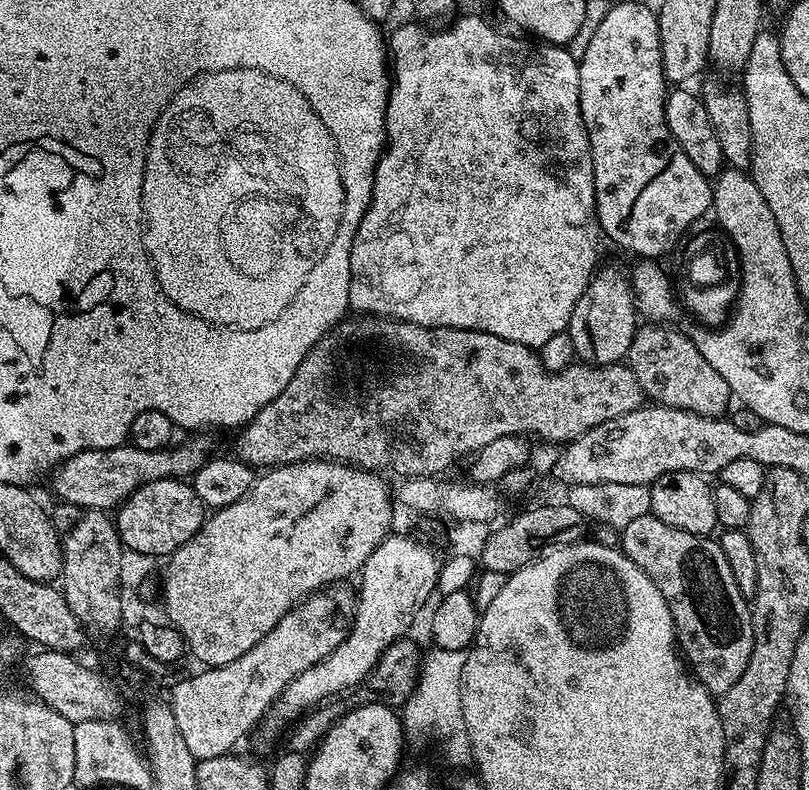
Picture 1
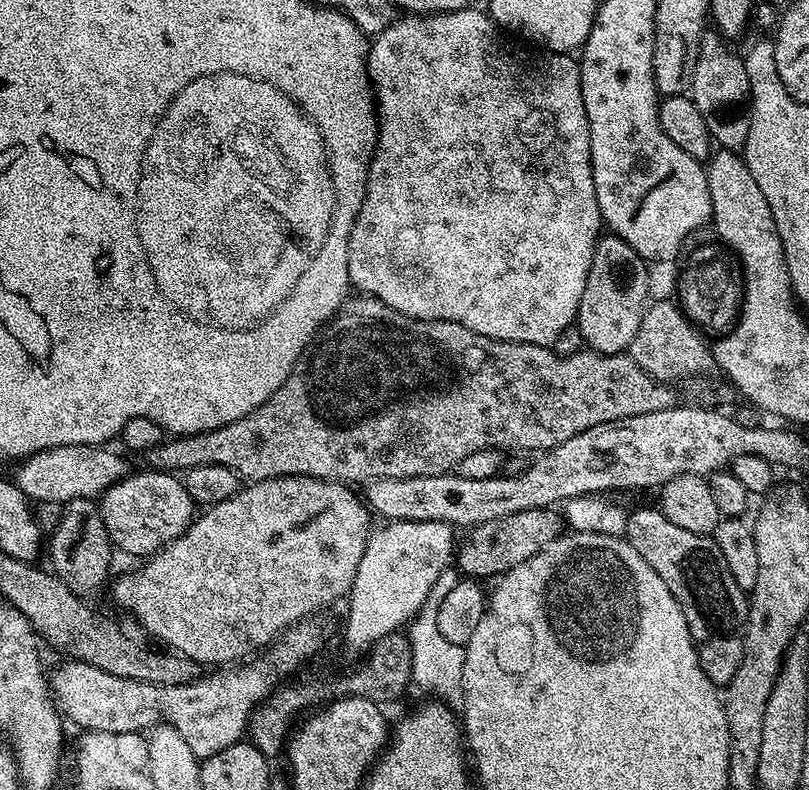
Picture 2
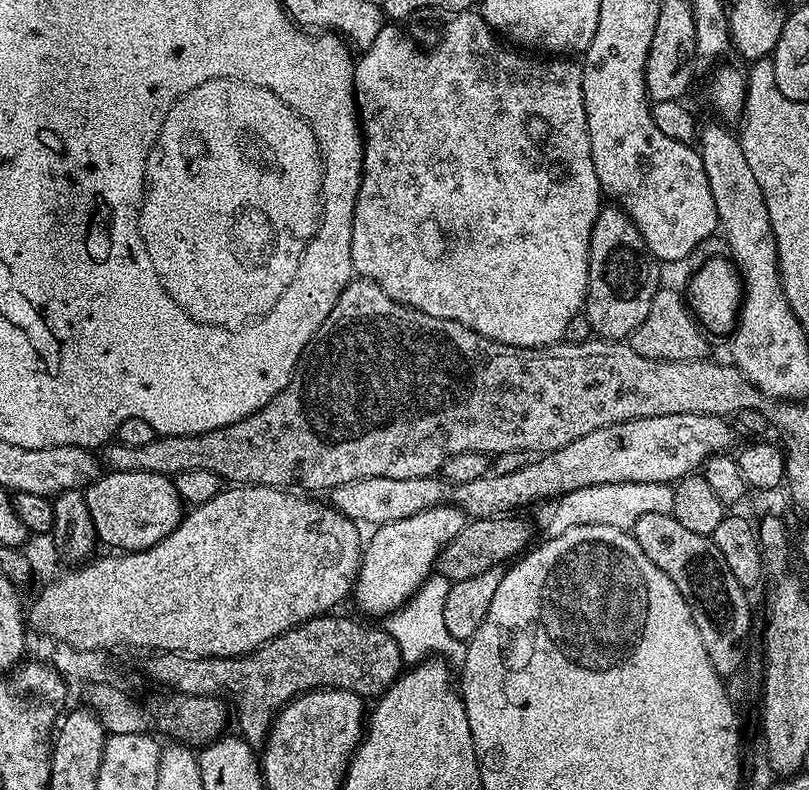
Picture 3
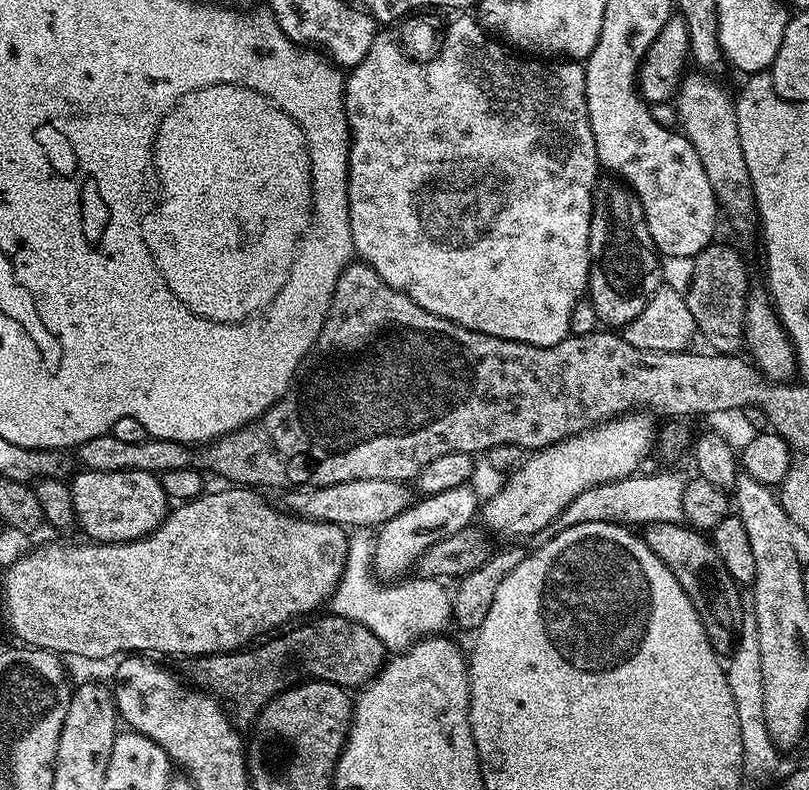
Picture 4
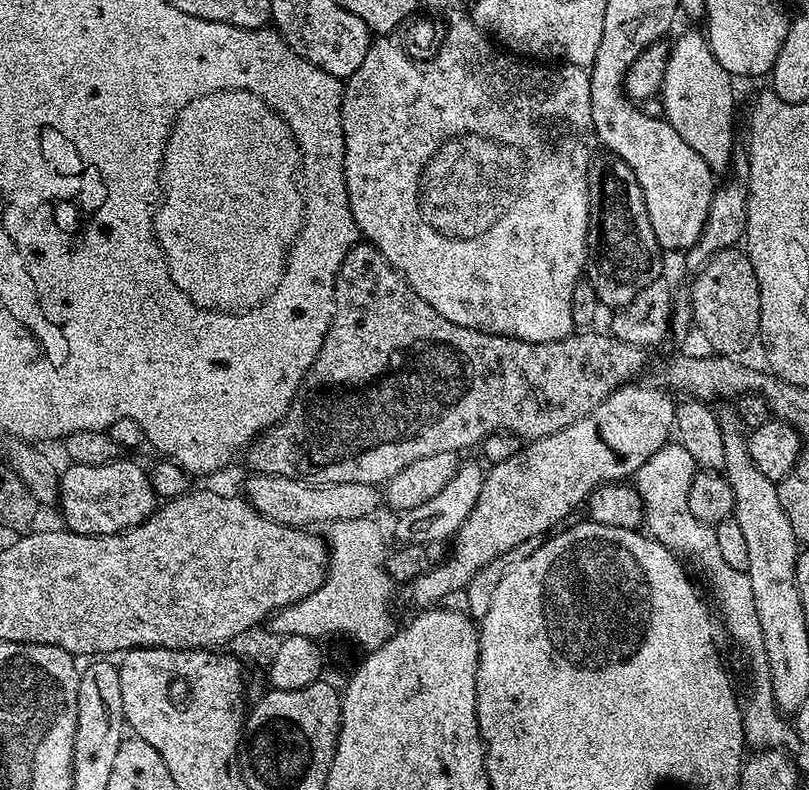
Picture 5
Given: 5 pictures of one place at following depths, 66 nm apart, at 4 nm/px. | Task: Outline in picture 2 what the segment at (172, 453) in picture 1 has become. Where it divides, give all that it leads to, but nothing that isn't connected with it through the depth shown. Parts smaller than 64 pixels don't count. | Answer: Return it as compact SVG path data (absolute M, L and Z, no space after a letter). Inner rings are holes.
M67 444L47 448L32 456L25 456L15 465L14 483L32 502L58 502L66 505L72 499L99 498L112 484L129 475L130 467L116 452L107 452L98 444Z

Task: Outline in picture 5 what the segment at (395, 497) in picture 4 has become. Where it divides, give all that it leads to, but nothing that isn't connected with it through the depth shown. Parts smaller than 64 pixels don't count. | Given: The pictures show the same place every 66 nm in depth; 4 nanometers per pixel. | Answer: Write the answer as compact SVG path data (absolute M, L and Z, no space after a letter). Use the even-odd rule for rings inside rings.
M257 472L255 474L249 475L249 480L244 484L244 492L242 491L243 499L248 501L248 505L254 510L258 510L258 514L262 514L266 518L270 518L274 522L279 524L285 524L291 528L303 528L307 529L309 526L316 526L312 524L324 524L323 526L330 526L334 522L339 520L357 520L363 516L371 517L373 515L372 511L376 507L381 507L382 496L378 491L377 485L374 484L363 484L362 482L338 482L337 484L305 484L303 480L295 480L294 478L286 478L285 476L271 476L265 472Z

